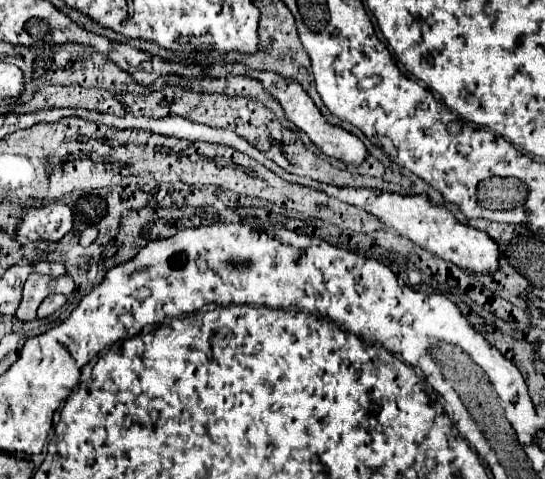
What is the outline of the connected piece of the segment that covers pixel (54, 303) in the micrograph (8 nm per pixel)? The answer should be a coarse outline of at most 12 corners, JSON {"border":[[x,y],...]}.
{"border":[[50,295],[38,307],[38,317],[50,317],[66,303],[66,295]]}

